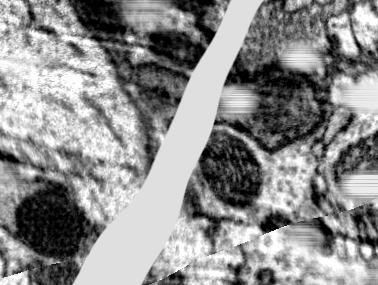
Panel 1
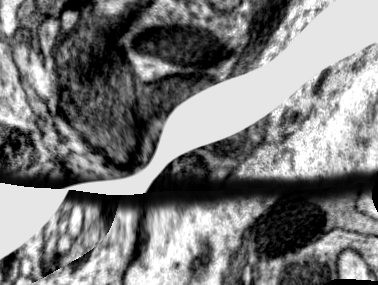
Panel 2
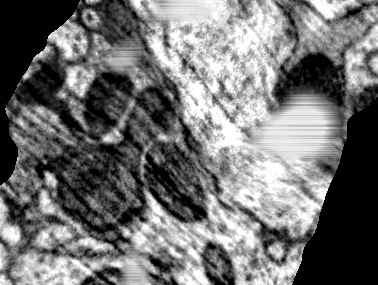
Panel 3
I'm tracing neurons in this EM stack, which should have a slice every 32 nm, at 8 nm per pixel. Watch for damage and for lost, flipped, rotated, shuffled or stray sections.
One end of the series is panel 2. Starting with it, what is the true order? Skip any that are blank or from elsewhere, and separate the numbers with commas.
2, 3, 1

